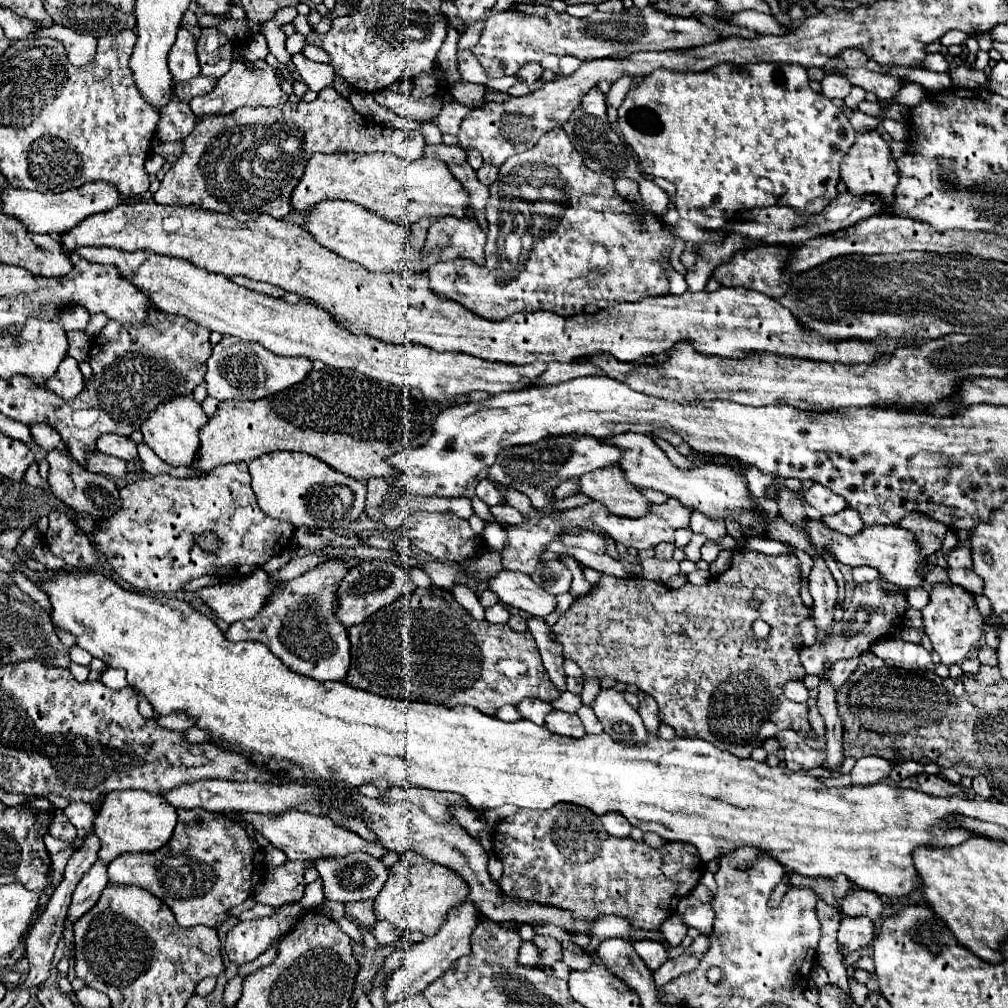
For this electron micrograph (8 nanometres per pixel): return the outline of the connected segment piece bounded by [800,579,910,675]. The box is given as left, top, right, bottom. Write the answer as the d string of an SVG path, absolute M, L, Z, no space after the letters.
M876 579L872 583L860 583L860 585L856 585L854 591L862 591L862 605L856 607L850 621L834 623L832 633L824 643L814 643L812 647L802 647L800 649L800 661L806 669L806 673L820 675L824 671L826 661L834 663L838 659L850 659L850 657L856 657L856 655L864 653L876 639L886 637L890 631L898 629L904 621L906 611L910 609L906 597L898 591L886 591L882 587L880 579Z

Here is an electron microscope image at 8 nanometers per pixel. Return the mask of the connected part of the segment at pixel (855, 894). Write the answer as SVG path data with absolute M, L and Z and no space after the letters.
M854 889L850 891L842 901L840 901L840 909L844 915L848 917L860 917L866 915L872 921L882 917L882 901L876 893L864 891L864 889Z

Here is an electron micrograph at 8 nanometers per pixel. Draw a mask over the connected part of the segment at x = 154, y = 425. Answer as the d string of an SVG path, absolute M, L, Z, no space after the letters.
M192 395L186 397L174 397L170 401L166 401L164 405L158 405L158 409L148 417L148 421L142 423L142 435L144 435L144 443L168 465L172 467L180 467L180 465L192 465L198 457L198 449L200 449L200 437L198 431L202 425L206 425L208 417L202 411L202 407L194 401Z

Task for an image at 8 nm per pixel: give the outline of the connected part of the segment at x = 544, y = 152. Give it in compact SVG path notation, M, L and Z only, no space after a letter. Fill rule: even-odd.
M562 127L550 129L550 133L546 133L534 149L510 157L500 167L498 181L490 187L486 215L490 229L486 239L486 263L482 267L474 265L470 259L454 259L430 267L430 287L434 293L454 299L486 319L502 321L516 311L576 315L586 303L594 303L596 307L604 309L616 305L618 301L640 301L642 297L668 293L668 279L660 267L660 259L662 255L670 255L672 233L677 234L677 225L672 226L675 229L670 233L668 227L652 225L650 219L642 217L640 213L628 213L628 201L614 193L614 181L604 173L590 171L584 165L582 155L574 149ZM534 191L538 197L534 199L535 202L528 201L526 195ZM530 223L534 227L534 243L524 243L518 265L512 265L504 255L504 237L510 233L524 235Z

